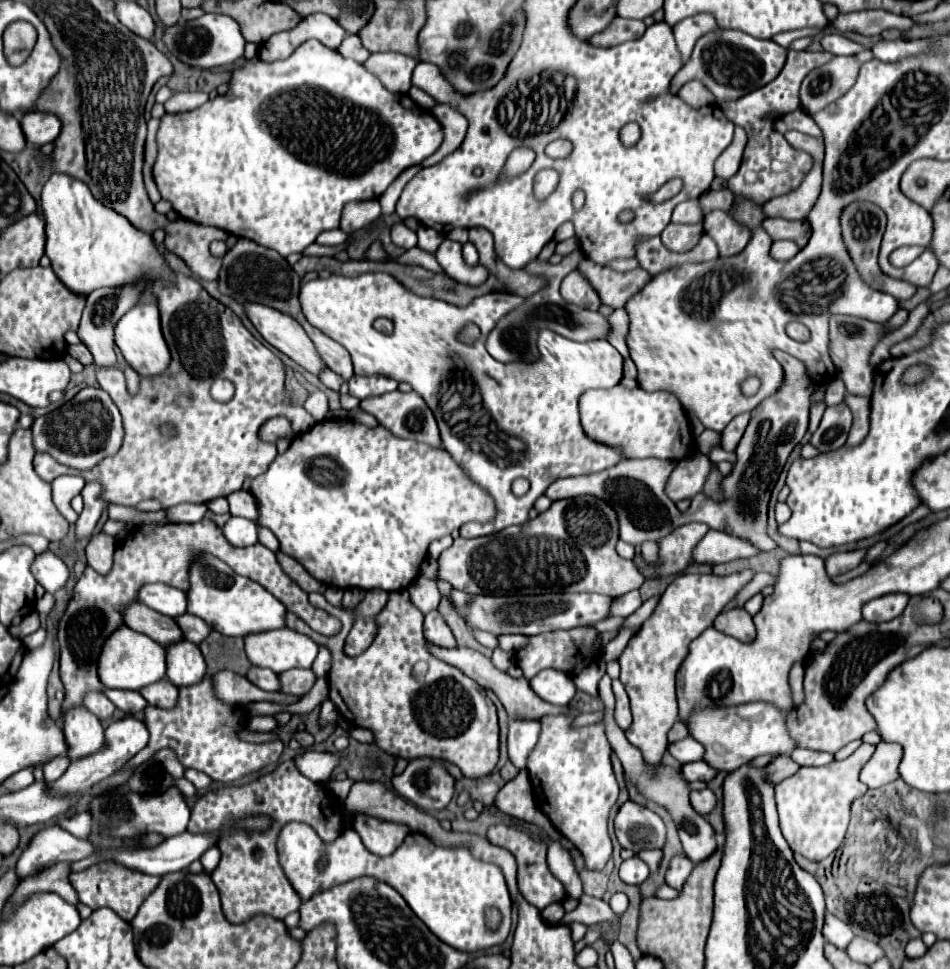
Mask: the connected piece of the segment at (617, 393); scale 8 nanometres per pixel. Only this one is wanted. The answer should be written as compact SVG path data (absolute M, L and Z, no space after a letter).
M616 384L608 390L588 390L580 396L580 420L584 432L608 446L616 446L622 458L682 460L696 454L692 424L680 400L670 392L644 392Z

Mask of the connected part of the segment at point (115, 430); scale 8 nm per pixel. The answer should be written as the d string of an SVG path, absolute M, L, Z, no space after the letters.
M82 388L70 402L36 418L30 430L36 452L48 452L60 464L76 470L94 468L100 460L114 456L124 438L120 412L112 398L100 388Z

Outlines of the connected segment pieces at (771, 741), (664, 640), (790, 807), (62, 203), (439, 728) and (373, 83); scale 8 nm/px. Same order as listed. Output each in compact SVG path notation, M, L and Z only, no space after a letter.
M764 702L726 708L698 708L692 716L688 716L686 726L690 736L704 746L704 762L708 762L718 772L732 772L762 754L790 756L796 748L794 740L788 736L786 714Z
M742 570L730 576L714 574L680 574L662 594L654 614L640 626L640 630L630 638L628 646L620 654L620 682L626 688L632 706L632 724L628 732L628 742L640 748L648 764L660 764L666 752L666 734L678 720L676 704L676 672L688 654L688 644L698 638L706 628L712 626L714 618L728 606L728 602L752 580L752 570Z
M862 744L854 754L844 760L832 760L830 764L818 768L804 766L794 776L782 780L776 786L780 828L792 852L798 852L808 860L820 862L842 844L850 822L850 806L868 790L858 780L858 774L872 754L874 744Z
M52 174L42 190L42 210L46 220L46 256L52 262L52 270L58 280L66 284L66 288L78 296L88 296L96 288L120 288L120 284L132 284L132 280L140 280L140 276L152 276L152 284L156 280L164 280L168 276L170 266L164 262L162 254L156 250L152 236L134 228L122 214L100 204L80 180L72 180L68 174Z
M396 590L388 594L388 604L384 606L380 614L376 614L376 626L378 626L376 638L372 646L356 658L348 658L342 650L344 640L352 624L356 622L356 614L328 604L328 600L318 592L310 594L310 604L336 616L342 622L340 634L330 636L330 638L322 636L314 632L308 624L304 624L304 620L300 620L294 612L286 612L284 616L286 628L310 636L316 644L324 644L332 652L332 668L328 672L330 700L352 726L368 728L374 734L374 744L392 756L404 756L408 760L418 758L418 756L434 756L440 760L448 760L460 768L464 778L472 778L472 780L492 774L492 770L498 764L498 754L500 754L500 730L498 730L496 706L486 696L484 688L480 688L474 680L464 676L458 668L448 666L446 662L434 658L426 650L426 642L422 634L424 614L410 602L408 590Z
M306 40L300 48L296 48L296 52L292 52L292 56L288 56L288 60L278 60L268 64L268 62L262 62L260 58L252 58L252 60L246 60L242 66L234 68L228 92L222 98L214 98L190 112L176 112L176 114L166 112L160 118L156 144L158 144L158 156L152 170L154 182L160 196L172 204L172 210L176 214L196 224L216 226L236 238L254 240L256 244L272 248L286 258L288 254L302 252L306 246L310 246L320 232L338 228L340 214L346 202L378 198L400 172L420 164L424 158L434 154L442 144L442 130L438 120L430 112L420 110L420 106L414 104L406 94L388 92L380 84L380 80L374 74L370 74L366 68L362 68L362 64L358 64L356 60L342 58L338 52L324 48L324 44L320 44L318 40Z

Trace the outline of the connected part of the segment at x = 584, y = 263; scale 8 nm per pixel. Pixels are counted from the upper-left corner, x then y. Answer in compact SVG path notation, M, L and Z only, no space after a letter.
M582 258L576 270L586 276L592 288L596 288L596 294L602 298L602 304L614 310L622 308L626 300L650 280L650 274L642 268L634 268L632 272L616 272L608 266L594 264L588 258Z

